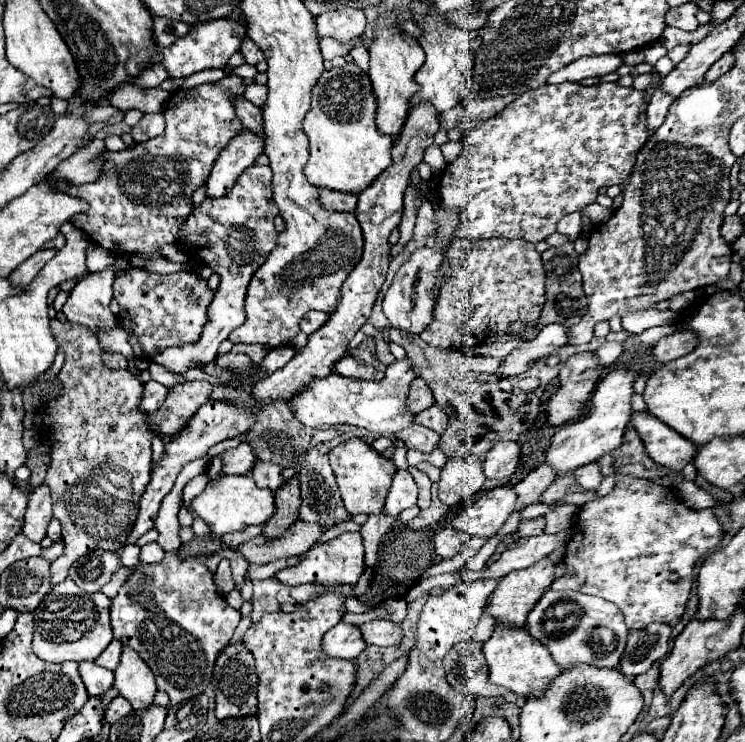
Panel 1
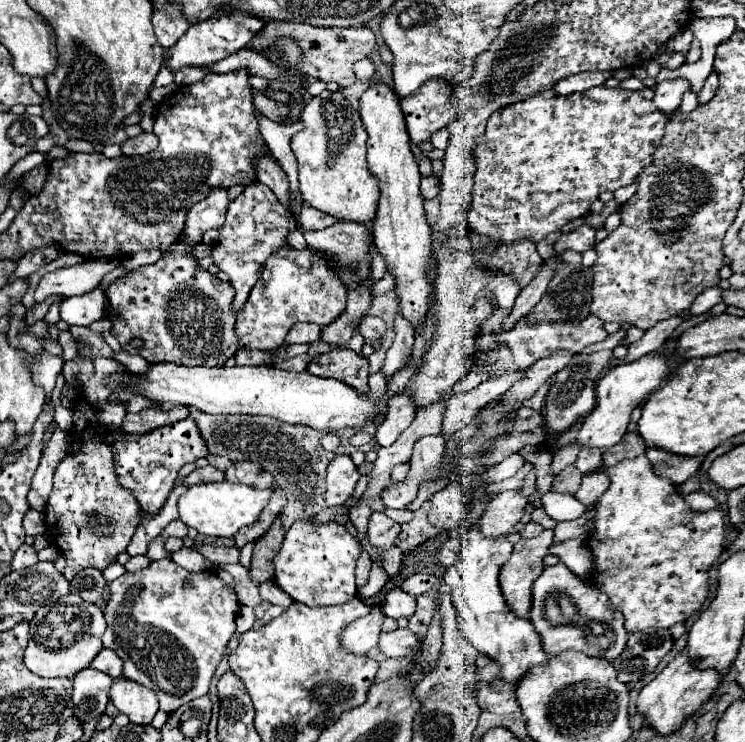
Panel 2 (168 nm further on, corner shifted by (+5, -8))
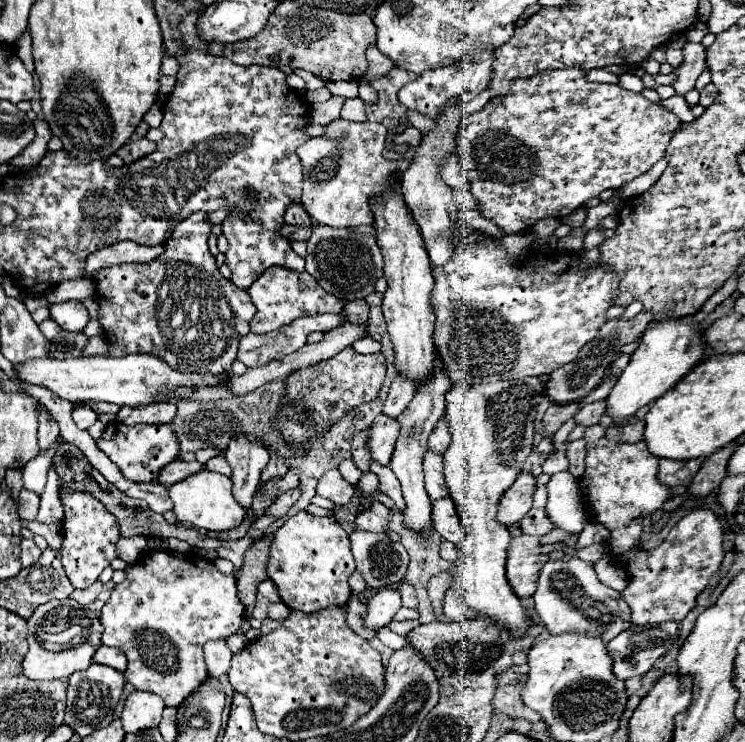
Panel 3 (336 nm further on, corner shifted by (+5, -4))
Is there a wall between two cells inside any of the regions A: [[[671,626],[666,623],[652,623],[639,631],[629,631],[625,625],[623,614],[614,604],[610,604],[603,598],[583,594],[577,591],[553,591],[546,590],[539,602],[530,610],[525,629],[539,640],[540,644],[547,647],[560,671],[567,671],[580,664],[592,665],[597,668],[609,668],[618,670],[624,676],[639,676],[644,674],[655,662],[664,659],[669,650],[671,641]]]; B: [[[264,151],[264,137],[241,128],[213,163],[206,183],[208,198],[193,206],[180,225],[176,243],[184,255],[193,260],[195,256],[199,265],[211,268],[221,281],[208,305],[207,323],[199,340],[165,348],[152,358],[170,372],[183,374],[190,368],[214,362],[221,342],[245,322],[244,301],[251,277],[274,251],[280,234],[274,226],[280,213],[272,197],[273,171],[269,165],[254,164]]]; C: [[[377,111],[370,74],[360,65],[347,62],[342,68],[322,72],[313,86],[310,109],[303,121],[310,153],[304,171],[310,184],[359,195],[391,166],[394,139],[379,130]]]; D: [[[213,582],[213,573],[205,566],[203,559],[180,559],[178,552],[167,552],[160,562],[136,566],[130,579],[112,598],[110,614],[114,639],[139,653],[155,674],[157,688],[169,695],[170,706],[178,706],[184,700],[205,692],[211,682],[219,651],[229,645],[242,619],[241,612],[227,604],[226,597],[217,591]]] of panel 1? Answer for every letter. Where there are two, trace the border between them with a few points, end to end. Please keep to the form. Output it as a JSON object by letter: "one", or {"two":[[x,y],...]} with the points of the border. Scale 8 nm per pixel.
{"A":{"two":[[630,631],[620,655],[620,670]]},"B":{"two":[[253,163],[236,178],[234,183],[222,195],[208,197]]},"C":"one","D":"one"}

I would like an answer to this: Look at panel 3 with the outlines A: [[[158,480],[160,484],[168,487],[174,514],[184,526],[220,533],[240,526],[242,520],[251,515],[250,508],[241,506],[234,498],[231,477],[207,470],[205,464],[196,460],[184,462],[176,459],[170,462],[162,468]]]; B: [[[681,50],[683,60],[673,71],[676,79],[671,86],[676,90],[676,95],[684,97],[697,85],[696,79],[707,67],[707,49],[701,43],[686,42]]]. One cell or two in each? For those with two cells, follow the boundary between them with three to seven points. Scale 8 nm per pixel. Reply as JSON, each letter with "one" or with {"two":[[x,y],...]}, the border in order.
{"A":{"two":[[205,469],[185,477],[168,488]]},"B":"one"}

